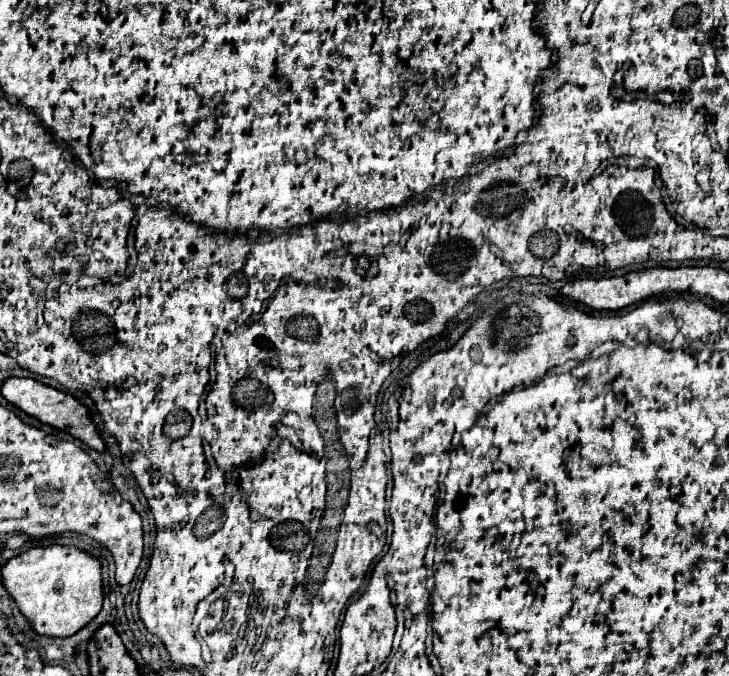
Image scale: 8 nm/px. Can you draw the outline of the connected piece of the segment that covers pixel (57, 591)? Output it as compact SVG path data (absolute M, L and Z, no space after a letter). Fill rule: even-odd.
M75 546L31 548L1 568L1 580L37 634L67 638L89 624L103 606L101 564Z

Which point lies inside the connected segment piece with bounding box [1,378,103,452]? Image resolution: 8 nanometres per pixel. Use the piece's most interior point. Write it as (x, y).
(52, 407)

